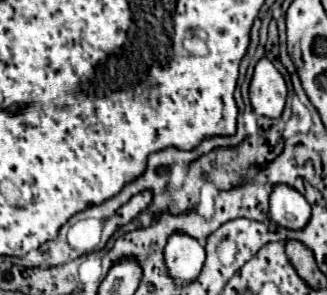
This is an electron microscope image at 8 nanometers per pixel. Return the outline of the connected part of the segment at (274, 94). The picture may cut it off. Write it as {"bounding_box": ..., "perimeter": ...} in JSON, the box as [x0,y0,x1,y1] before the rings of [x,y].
{"bounding_box":[250,56,286,118],"perimeter":[[[264,56],[254,68],[250,82],[250,104],[258,116],[280,118],[286,104],[286,82],[274,64]]]}

